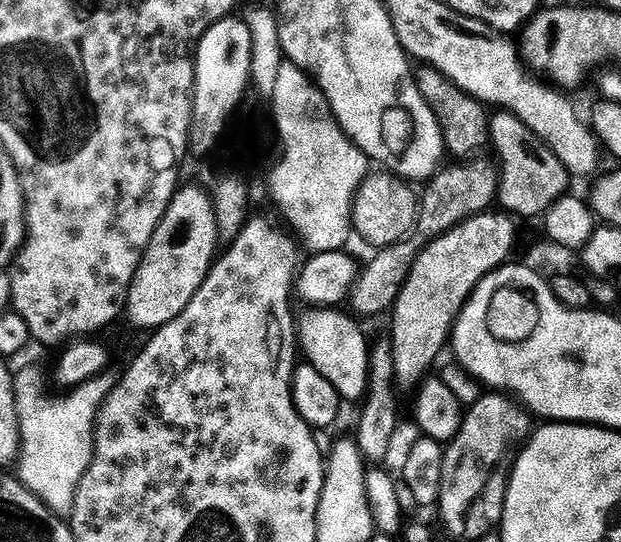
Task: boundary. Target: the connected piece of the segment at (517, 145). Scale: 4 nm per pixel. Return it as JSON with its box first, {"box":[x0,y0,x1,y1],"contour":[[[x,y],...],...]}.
{"box":[489,109,569,220],"contour":[[[500,109],[490,115],[489,142],[492,147],[495,145],[499,173],[497,202],[506,213],[519,220],[539,220],[558,198],[568,193],[569,175],[561,160],[510,110]]]}

